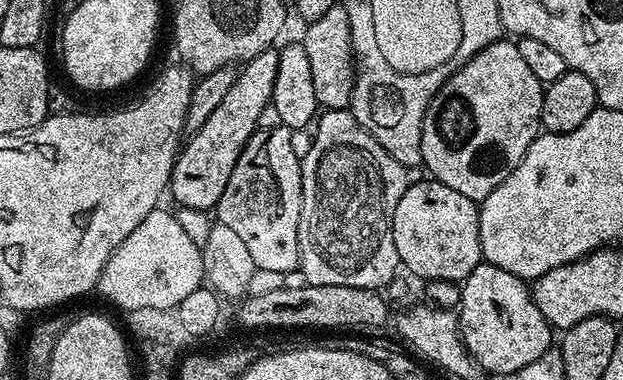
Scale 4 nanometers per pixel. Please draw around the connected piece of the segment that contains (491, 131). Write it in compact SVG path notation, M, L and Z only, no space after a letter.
M501 37L486 45L486 49L458 68L428 103L422 121L423 170L428 170L427 174L442 185L450 185L450 189L462 193L462 197L483 201L487 195L494 193L494 189L498 189L498 185L502 185L502 181L506 181L506 177L510 177L510 173L514 173L514 169L518 169L518 161L526 157L526 149L530 149L537 135L541 134L544 88L545 84L534 77L526 60L518 54L515 42Z

